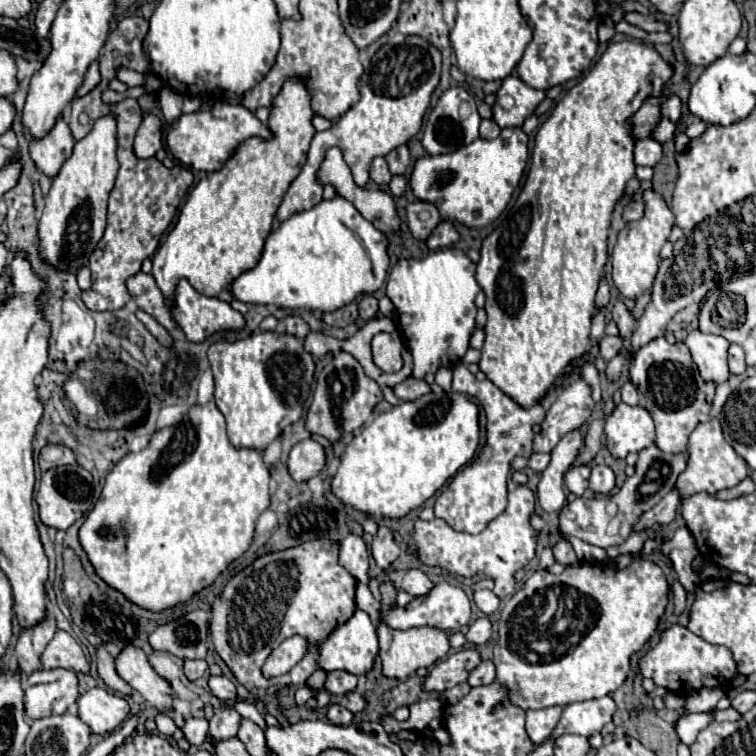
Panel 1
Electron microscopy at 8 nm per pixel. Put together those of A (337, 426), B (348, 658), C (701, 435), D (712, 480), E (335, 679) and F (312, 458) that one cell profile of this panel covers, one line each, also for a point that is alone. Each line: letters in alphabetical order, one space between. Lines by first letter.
A
B
C D
E
F

